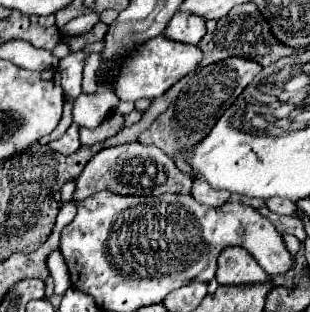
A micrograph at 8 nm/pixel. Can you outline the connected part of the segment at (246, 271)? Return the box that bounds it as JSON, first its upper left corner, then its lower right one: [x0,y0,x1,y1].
[216,249,270,285]

